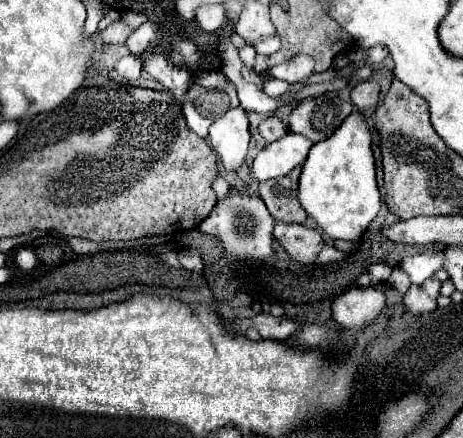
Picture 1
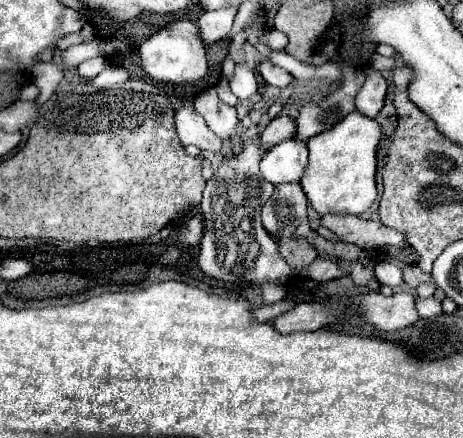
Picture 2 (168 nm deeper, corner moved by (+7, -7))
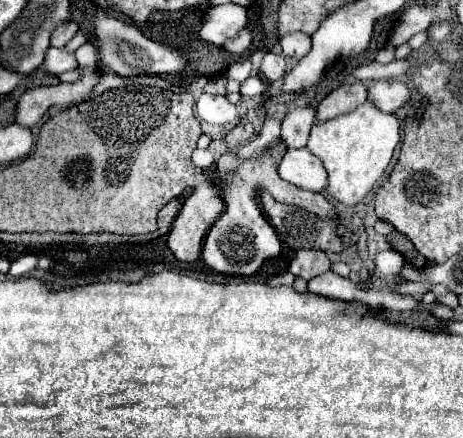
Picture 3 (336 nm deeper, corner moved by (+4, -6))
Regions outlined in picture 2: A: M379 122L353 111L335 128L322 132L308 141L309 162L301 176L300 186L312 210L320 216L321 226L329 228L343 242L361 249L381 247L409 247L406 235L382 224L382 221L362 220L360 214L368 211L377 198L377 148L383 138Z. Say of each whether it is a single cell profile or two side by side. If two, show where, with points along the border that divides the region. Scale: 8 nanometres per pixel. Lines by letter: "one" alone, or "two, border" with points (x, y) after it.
A: two, border (358, 216), (351, 214), (326, 214), (320, 217)

